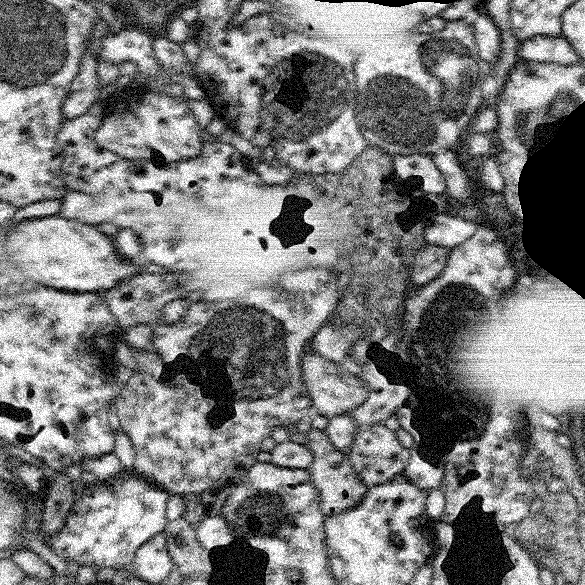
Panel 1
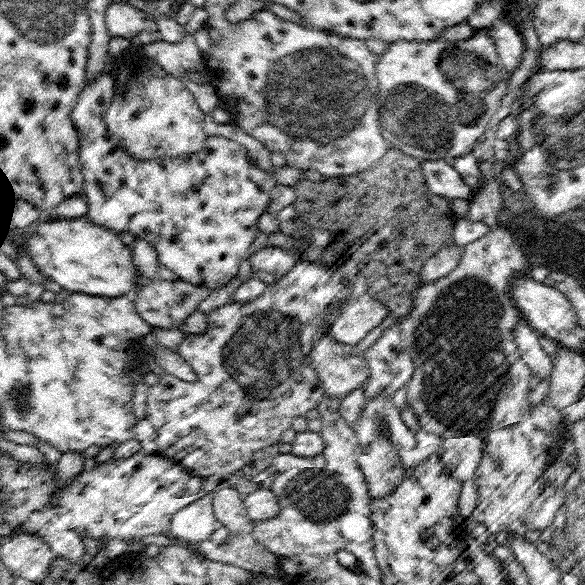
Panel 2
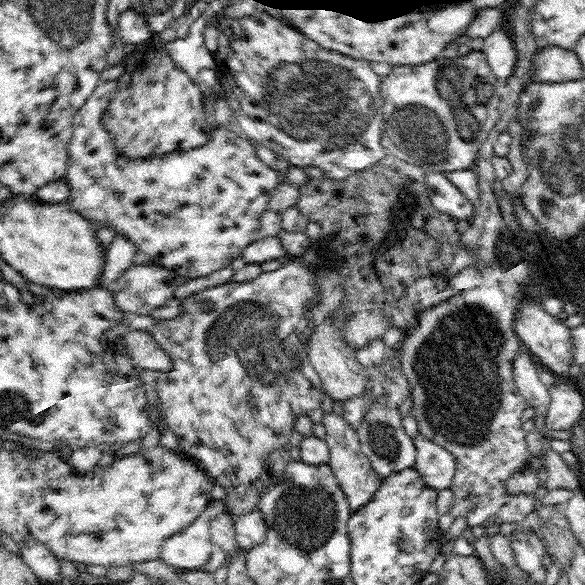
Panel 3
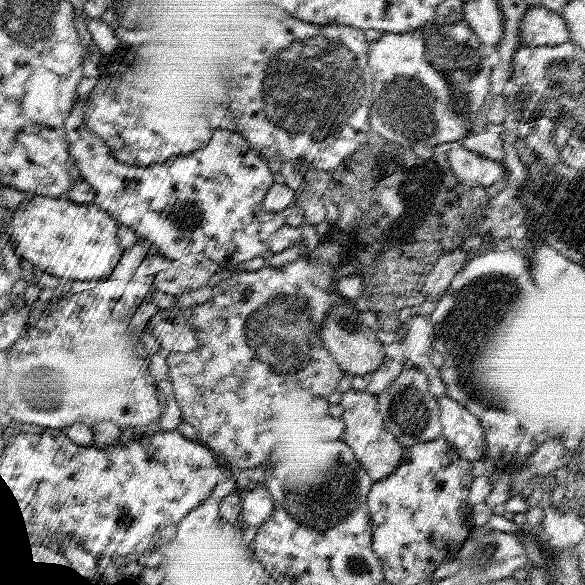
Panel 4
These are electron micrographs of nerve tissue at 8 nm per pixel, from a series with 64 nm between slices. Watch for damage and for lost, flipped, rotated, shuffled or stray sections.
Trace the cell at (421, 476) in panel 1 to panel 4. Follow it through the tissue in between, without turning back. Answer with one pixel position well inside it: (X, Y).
(463, 431)

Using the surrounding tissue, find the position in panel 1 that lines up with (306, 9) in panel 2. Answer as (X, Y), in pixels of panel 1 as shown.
(296, 11)

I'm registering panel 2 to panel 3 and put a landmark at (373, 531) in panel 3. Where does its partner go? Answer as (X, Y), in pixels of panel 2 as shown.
(397, 517)

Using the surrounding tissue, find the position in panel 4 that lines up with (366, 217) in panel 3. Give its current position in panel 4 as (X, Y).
(386, 201)

